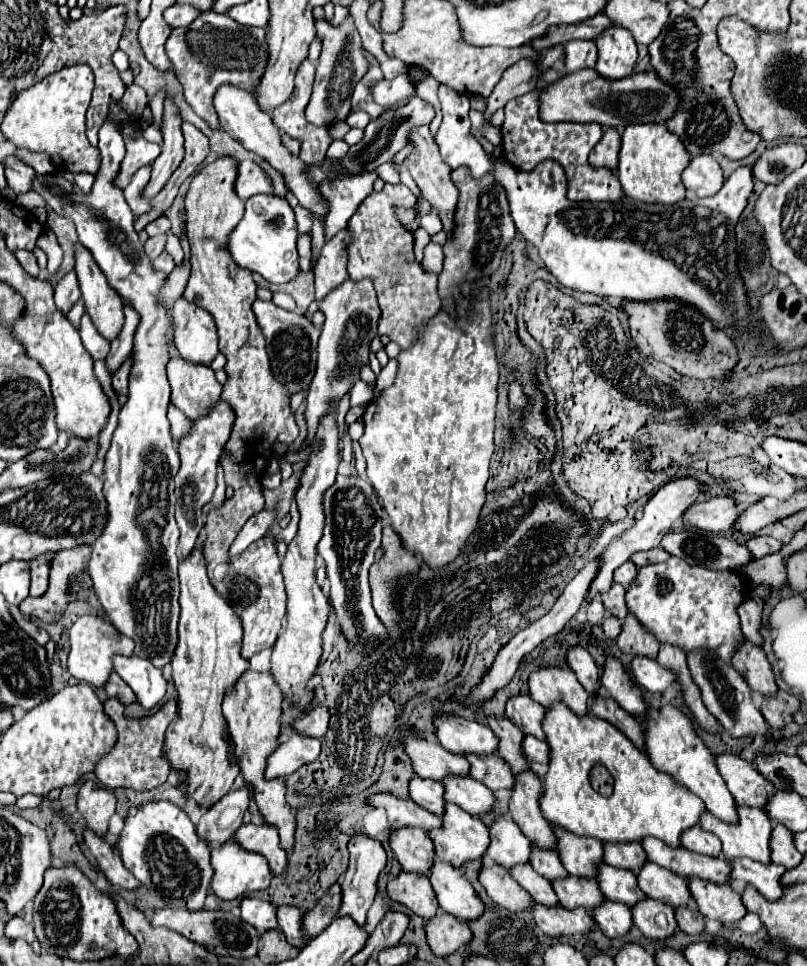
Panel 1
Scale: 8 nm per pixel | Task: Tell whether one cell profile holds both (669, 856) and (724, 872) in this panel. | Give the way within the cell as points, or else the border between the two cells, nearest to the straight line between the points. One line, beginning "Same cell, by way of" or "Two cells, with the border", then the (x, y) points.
Same cell, by way of (677, 852), (724, 871)

